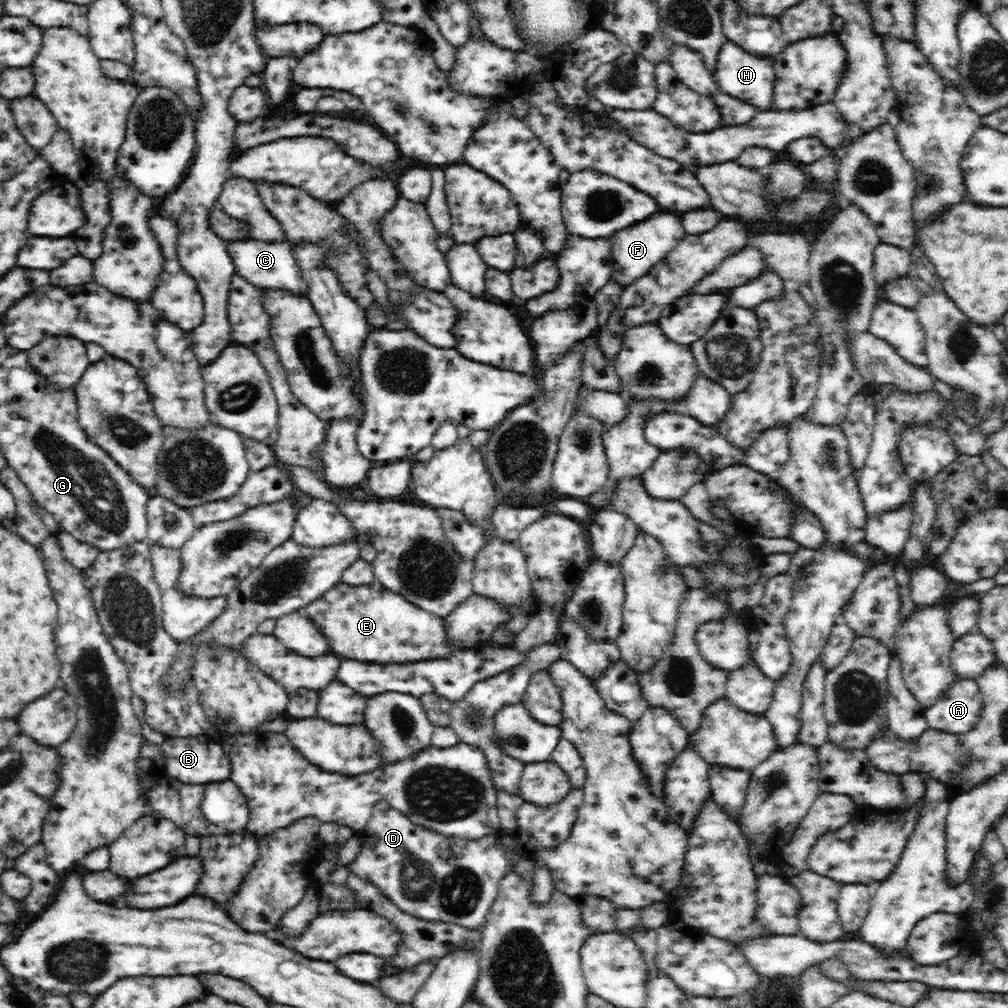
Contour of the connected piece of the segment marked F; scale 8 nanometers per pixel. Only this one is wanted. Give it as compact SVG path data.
M677 212L654 214L652 218L636 224L628 230L620 230L620 234L614 234L611 237L615 254L615 269L612 279L617 280L624 288L628 284L632 284L636 278L644 276L656 262L666 258L667 254L686 236L680 214Z

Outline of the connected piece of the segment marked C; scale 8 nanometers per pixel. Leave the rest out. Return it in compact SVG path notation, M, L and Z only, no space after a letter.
M248 238L242 241L230 242L230 253L235 264L235 270L252 284L272 291L294 293L294 295L300 297L307 296L309 284L307 278L303 277L305 270L295 257L295 250L296 245L286 238L280 240Z

